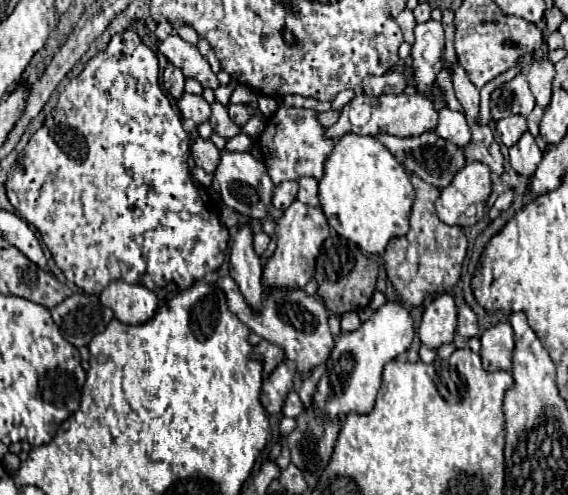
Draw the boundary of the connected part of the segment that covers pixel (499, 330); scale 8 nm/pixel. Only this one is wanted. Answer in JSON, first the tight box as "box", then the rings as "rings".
{"box":[481,321,515,371],"rings":[[[499,321],[481,335],[481,361],[485,371],[511,371],[515,335],[509,321]]]}

